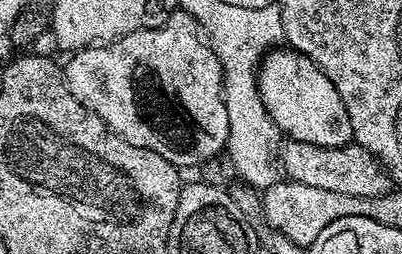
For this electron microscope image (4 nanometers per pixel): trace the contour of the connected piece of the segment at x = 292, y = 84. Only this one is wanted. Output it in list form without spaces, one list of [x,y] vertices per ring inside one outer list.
[[[292,48],[270,50],[257,71],[257,83],[263,104],[282,135],[294,142],[319,144],[323,148],[339,148],[353,142],[351,116],[347,116],[343,96],[307,55]]]

